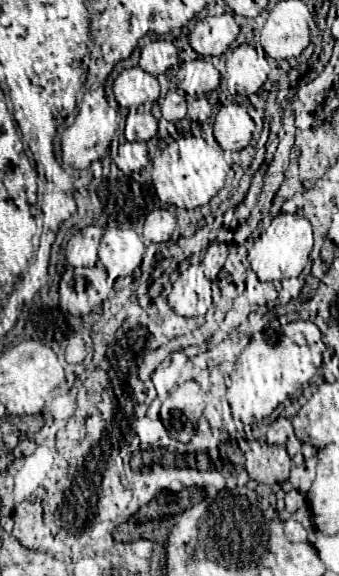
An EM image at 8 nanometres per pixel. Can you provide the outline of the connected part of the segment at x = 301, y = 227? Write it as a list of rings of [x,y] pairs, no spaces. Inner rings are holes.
[[[280,213],[272,219],[270,227],[252,243],[252,248],[247,249],[247,259],[254,273],[260,281],[282,281],[288,277],[298,277],[306,267],[312,251],[312,227],[310,221],[292,215]]]

